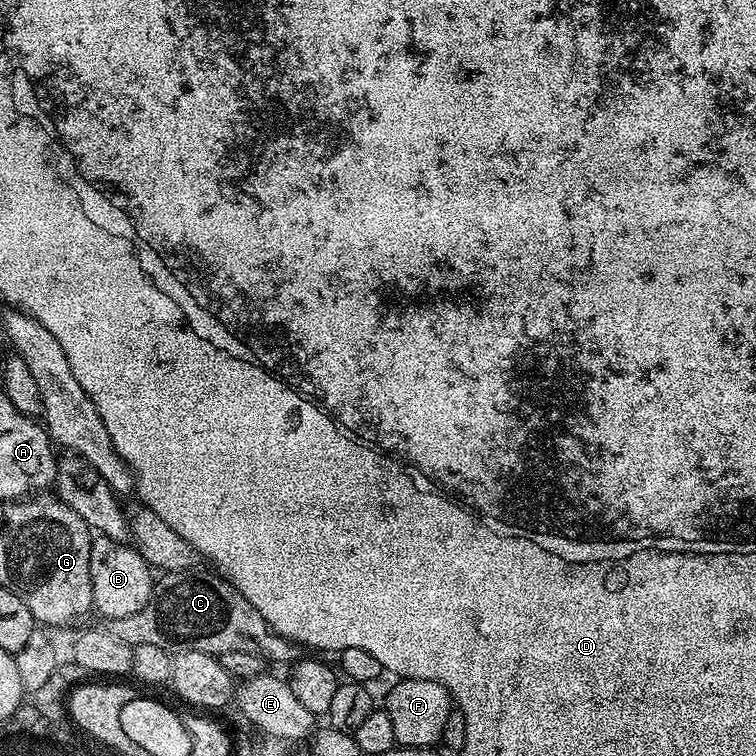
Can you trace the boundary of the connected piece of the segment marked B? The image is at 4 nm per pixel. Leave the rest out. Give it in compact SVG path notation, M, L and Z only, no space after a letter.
M97 535L90 546L90 586L92 587L92 607L104 615L105 621L118 618L130 618L130 614L138 614L142 606L153 603L154 572L135 546L128 542L114 542L110 538Z

